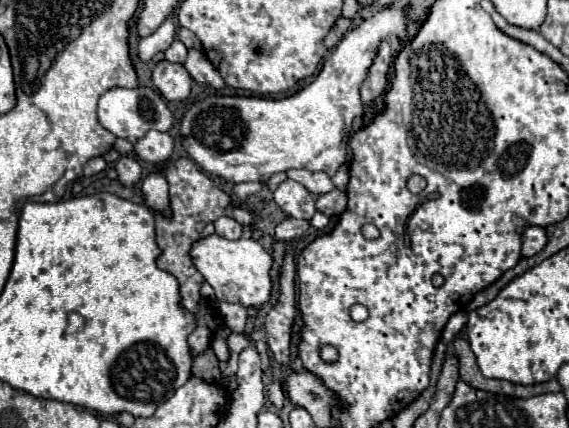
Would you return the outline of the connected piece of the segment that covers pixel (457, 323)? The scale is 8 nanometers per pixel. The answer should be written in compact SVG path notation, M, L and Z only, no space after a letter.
M454 313L450 319L448 319L448 323L446 323L446 327L444 327L444 333L441 335L441 340L444 343L449 343L452 340L452 337L464 327L464 323L466 323L466 313Z

